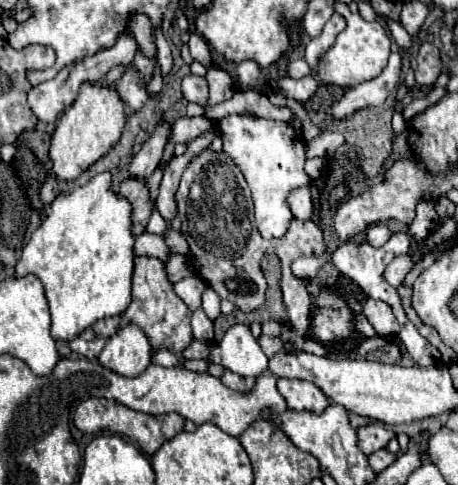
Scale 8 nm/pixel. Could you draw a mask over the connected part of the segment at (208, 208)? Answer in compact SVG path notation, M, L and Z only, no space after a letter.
M210 147L202 151L196 159L192 159L180 179L180 187L176 193L178 201L178 217L182 221L182 233L186 235L186 241L192 251L192 265L196 273L222 297L234 303L242 311L252 311L264 303L264 291L266 291L266 279L260 269L260 259L264 253L276 253L282 261L282 293L284 293L284 303L288 309L288 325L296 327L300 335L304 335L310 327L310 293L306 289L308 281L302 277L296 277L290 271L290 265L300 259L300 257L310 257L310 255L322 255L324 253L324 241L322 241L322 231L312 223L312 221L300 221L294 219L294 225L288 229L288 233L280 239L262 239L262 235L256 229L254 223L254 209L252 209L252 199L248 185L244 181L242 171L236 167L236 163L224 153L224 151L212 151Z

